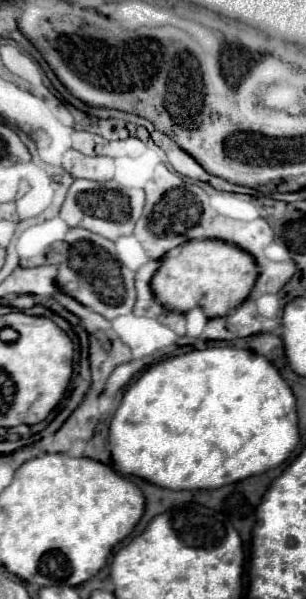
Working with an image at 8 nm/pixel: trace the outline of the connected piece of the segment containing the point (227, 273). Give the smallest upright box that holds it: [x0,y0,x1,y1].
[151,239,257,317]

